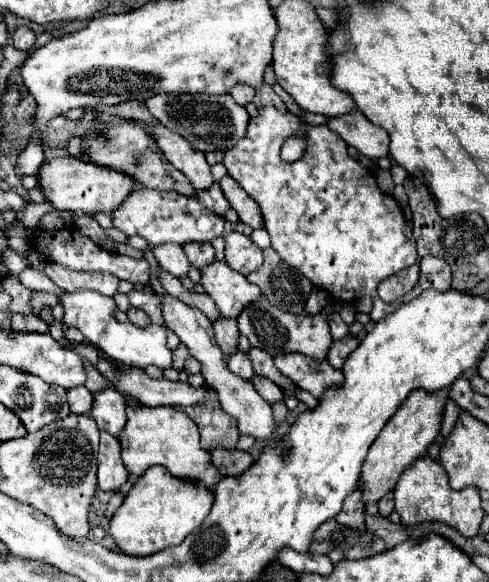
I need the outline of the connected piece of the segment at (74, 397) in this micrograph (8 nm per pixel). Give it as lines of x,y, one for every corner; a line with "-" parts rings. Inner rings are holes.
76,386
68,390
68,406
72,414
90,414
92,408
92,392
84,386

